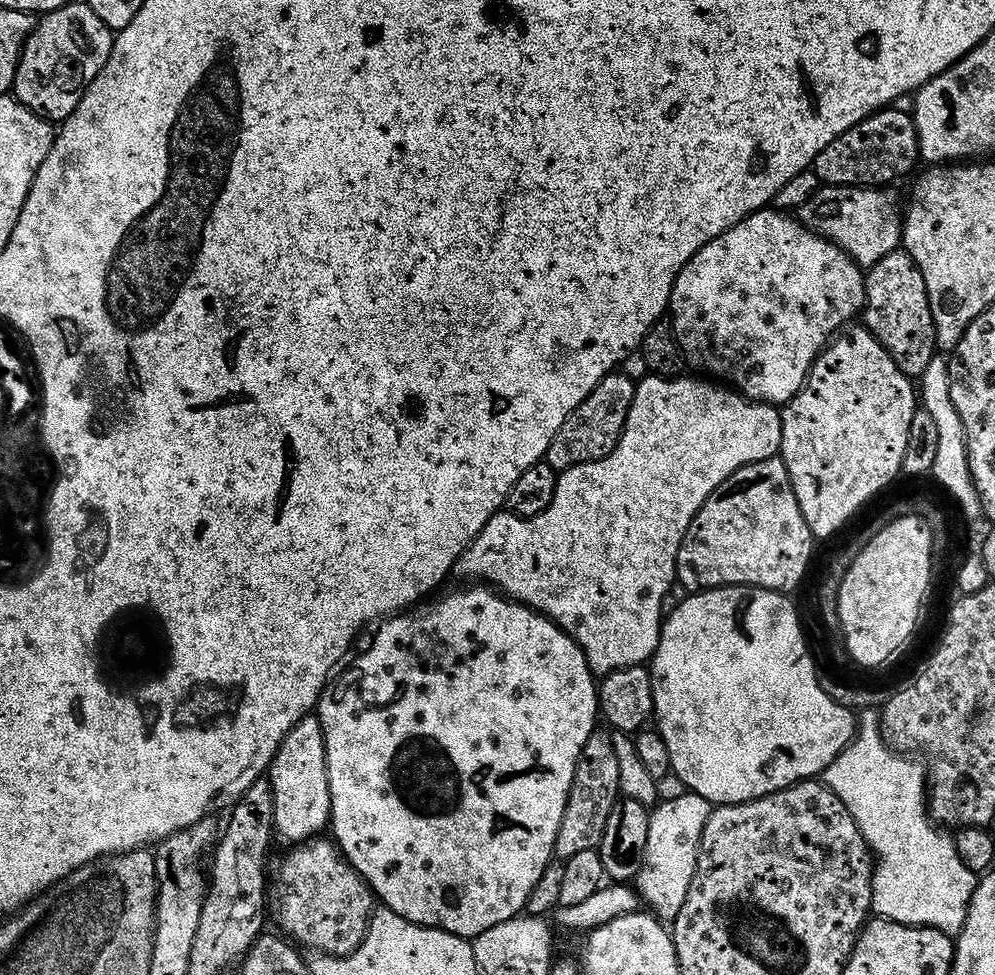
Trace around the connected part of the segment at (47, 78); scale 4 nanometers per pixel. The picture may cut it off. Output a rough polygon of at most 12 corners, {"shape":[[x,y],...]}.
{"shape":[[87,2],[33,27],[16,99],[69,120],[107,62],[113,29]]}

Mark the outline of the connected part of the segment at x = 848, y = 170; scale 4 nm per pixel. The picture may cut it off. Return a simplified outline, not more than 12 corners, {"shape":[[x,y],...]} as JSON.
{"shape":[[881,110],[817,154],[821,185],[892,182],[917,123]]}

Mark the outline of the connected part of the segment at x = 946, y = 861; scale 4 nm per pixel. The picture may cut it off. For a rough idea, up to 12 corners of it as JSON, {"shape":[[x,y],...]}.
{"shape":[[862,734],[822,774],[877,864],[872,912],[960,933],[978,876],[920,772]]}

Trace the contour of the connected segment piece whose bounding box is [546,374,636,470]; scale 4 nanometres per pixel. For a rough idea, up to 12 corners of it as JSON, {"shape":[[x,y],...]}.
{"shape":[[608,376],[566,418],[546,457],[557,470],[616,447],[636,384]]}

